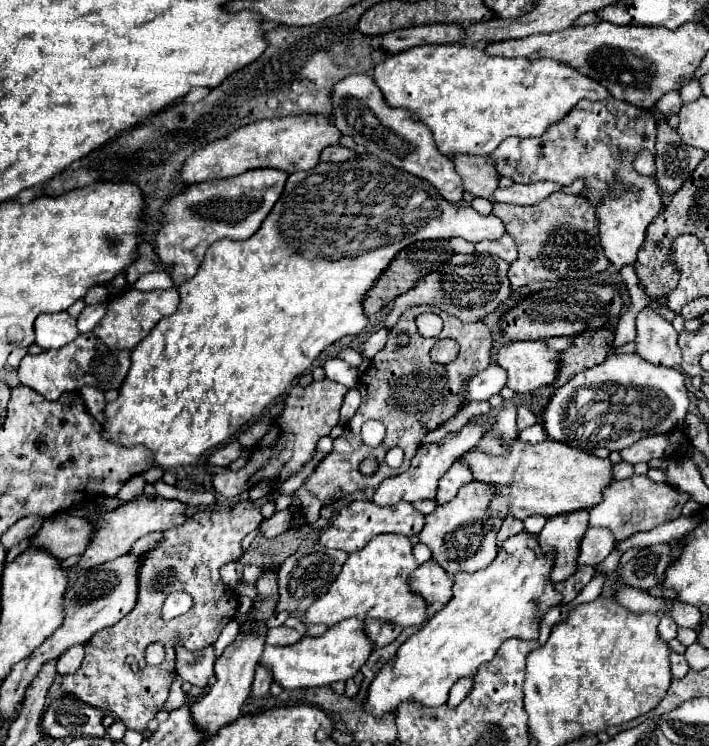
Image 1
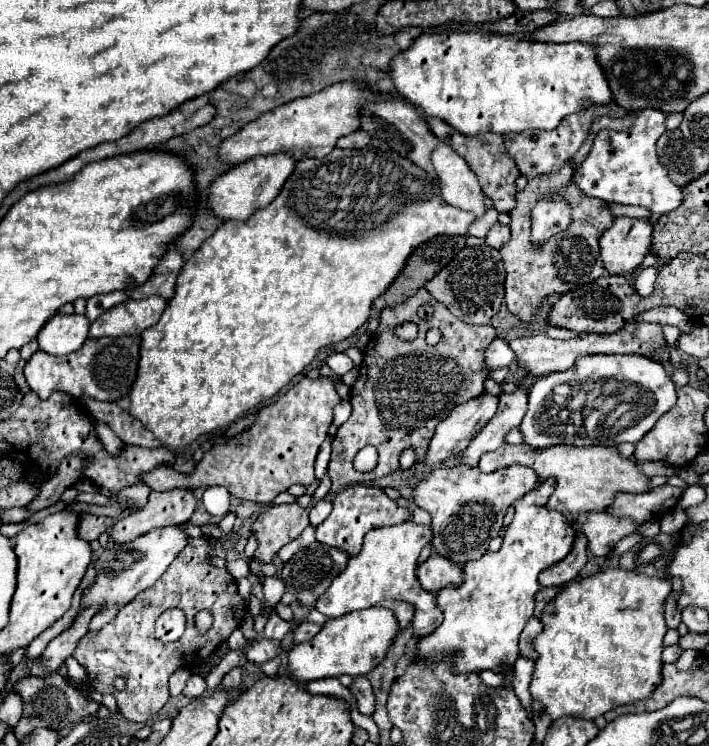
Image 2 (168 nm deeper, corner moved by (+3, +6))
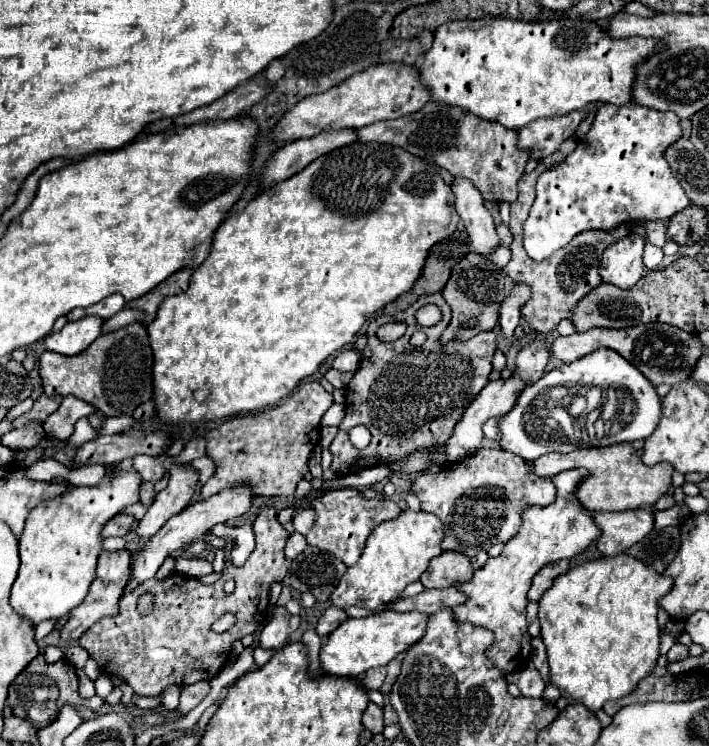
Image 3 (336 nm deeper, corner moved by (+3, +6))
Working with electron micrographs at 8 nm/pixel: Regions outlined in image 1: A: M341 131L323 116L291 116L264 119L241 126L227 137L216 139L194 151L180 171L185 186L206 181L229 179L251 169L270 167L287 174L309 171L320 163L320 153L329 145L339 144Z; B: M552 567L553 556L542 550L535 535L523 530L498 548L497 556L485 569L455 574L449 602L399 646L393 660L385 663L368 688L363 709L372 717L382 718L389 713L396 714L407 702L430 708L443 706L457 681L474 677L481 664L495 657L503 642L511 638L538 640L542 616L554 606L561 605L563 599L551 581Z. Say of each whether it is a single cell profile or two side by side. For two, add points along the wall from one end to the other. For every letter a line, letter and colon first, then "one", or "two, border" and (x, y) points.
A: one
B: one

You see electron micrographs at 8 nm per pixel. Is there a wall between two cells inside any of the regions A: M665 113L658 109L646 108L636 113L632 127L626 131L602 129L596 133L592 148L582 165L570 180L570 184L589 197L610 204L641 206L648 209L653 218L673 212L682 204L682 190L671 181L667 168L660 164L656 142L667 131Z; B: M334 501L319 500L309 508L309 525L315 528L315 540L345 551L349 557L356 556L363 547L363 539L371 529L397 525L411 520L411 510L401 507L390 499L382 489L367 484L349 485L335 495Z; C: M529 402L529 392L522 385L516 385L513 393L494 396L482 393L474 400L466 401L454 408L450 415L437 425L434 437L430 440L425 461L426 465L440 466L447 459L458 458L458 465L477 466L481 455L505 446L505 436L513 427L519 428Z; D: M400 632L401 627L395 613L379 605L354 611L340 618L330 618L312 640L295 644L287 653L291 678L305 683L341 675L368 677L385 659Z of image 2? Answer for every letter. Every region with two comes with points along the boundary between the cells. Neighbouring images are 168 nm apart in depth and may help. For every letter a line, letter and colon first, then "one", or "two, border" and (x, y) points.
A: one
B: two, border (331, 502), (330, 512), (314, 527)
C: two, border (499, 397), (497, 410), (493, 416), (469, 441), (458, 457)
D: one

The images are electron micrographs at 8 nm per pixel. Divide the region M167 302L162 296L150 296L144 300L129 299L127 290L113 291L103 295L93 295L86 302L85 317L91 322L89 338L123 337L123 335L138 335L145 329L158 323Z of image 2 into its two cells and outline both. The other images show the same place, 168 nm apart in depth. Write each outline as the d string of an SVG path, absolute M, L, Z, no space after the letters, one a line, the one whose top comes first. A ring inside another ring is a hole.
M127 290L113 291L112 293L105 293L103 295L93 295L86 302L85 317L88 321L94 322L102 313L106 313L114 306L120 305L129 301Z
M150 296L144 300L129 299L91 322L89 338L141 336L145 329L158 323L166 305L162 296Z

